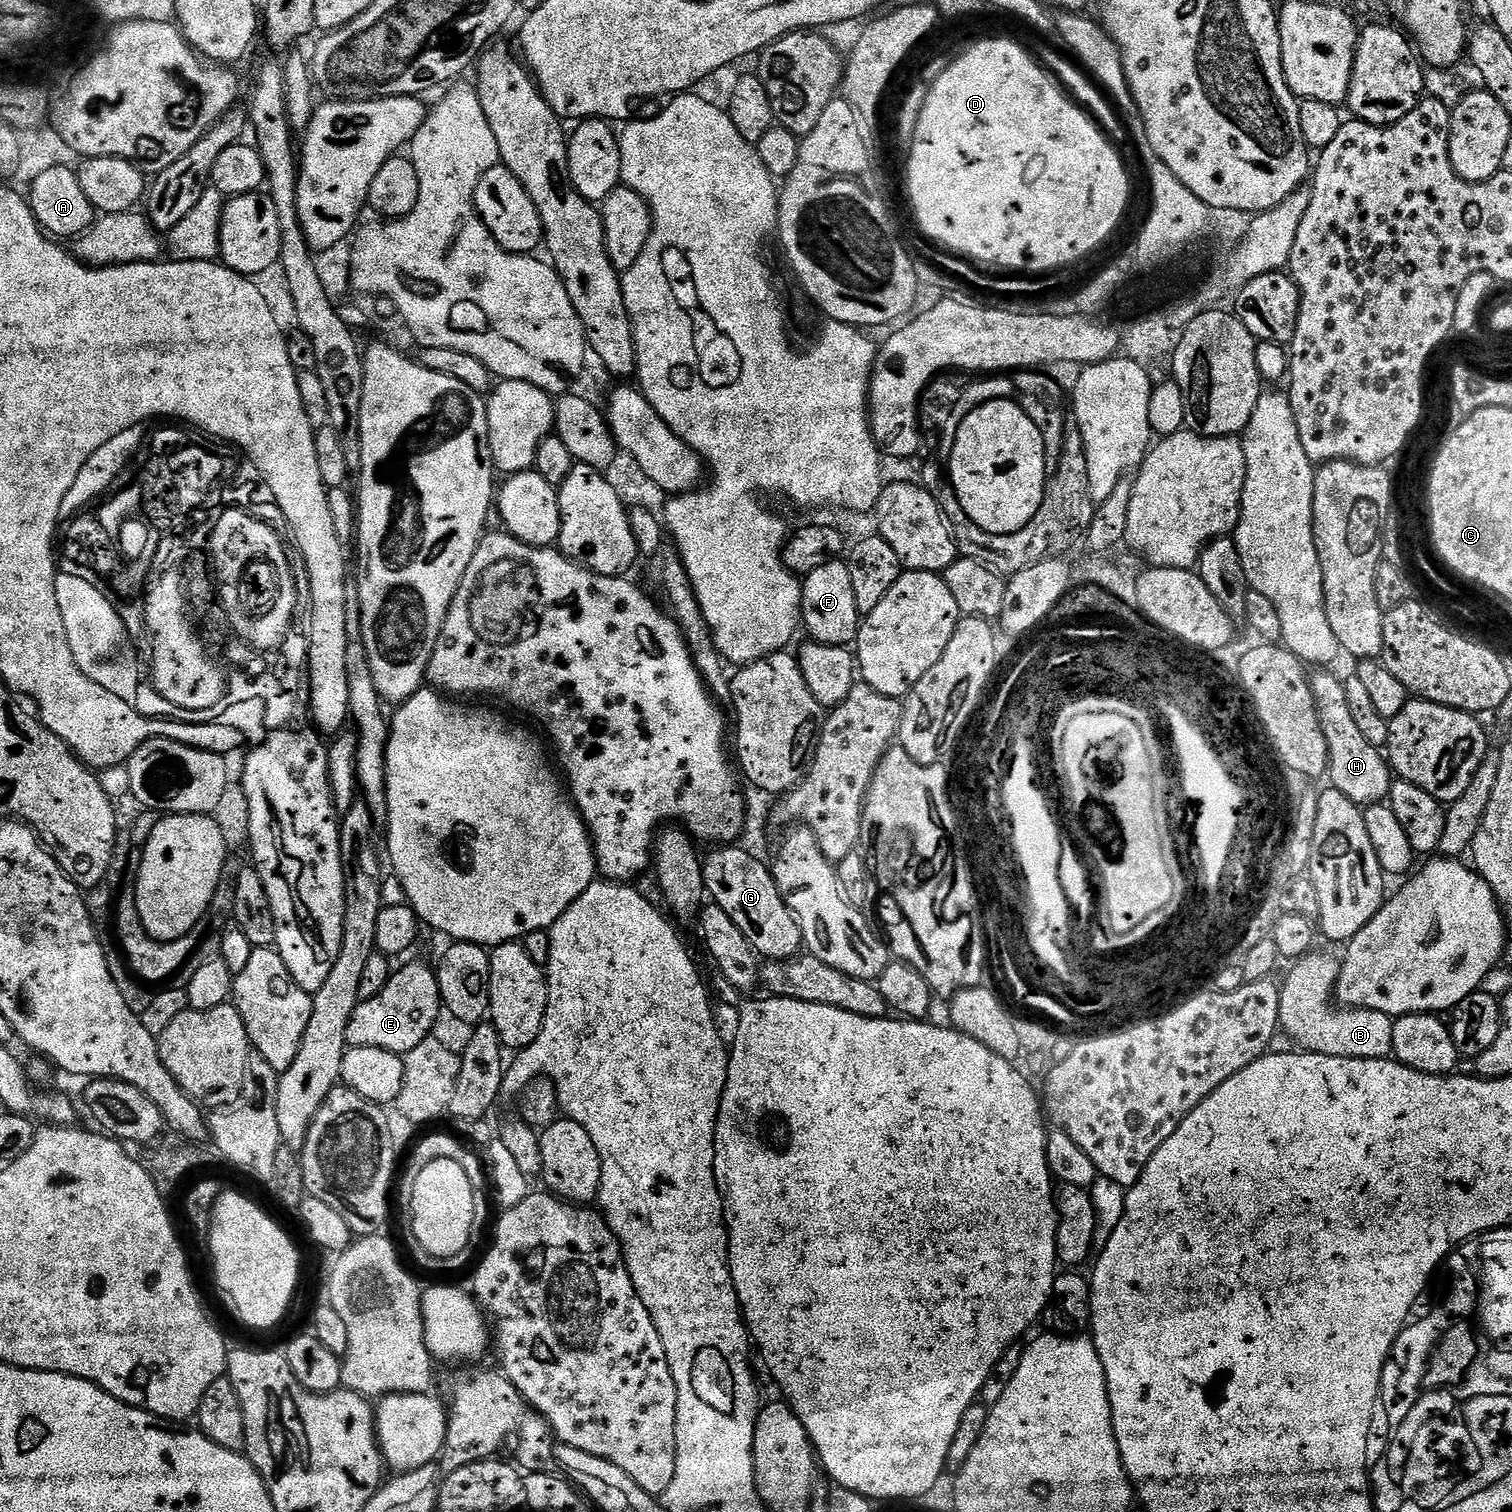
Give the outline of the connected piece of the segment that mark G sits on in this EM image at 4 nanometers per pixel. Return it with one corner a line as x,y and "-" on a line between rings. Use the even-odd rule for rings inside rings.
716,846
711,849
709,856
703,857
704,887
711,903
717,904
730,918
734,918
734,926
746,934
750,946
764,960
786,960
801,951
804,939
800,933
798,922
794,914
786,906
782,894
778,890
775,878
772,877
771,867
767,863
753,859
752,855
746,854
739,846

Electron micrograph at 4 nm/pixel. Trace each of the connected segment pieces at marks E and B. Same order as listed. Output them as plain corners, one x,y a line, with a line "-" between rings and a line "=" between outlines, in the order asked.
404,964
393,971
386,986
374,998
361,1000
350,1018
350,1026
346,1026
346,1042
349,1048
358,1046
374,1046
378,1050
390,1050
401,1054
414,1050
418,1042
429,1039
433,1035
432,1027
436,1019
442,1016
442,1001
440,998
440,983
436,977
436,968
428,964
=
1314,955
1297,959
1291,965
1293,968
1289,970
1288,977
1280,984
1280,1028
1294,1038
1297,1049
1305,1052
1334,1058
1389,1059
1394,1046
1393,1017
1378,1010
1337,1006
1334,997
1341,961
1332,956

